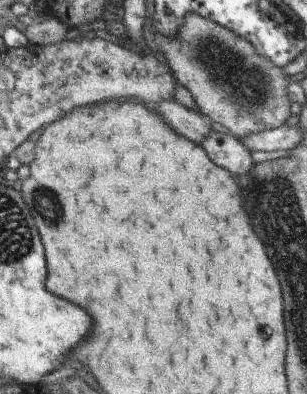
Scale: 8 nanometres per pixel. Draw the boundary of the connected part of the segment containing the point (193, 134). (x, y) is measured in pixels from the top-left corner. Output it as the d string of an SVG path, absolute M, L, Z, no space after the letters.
M165 101L159 105L159 112L179 134L189 136L197 144L202 145L214 133L213 120L200 109L194 110L179 101Z

